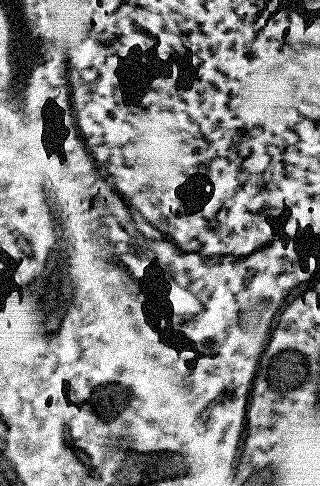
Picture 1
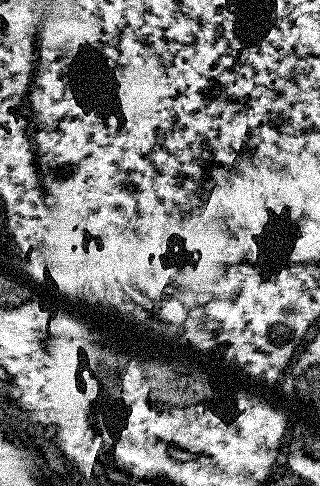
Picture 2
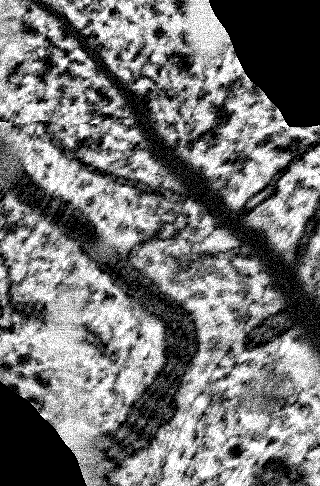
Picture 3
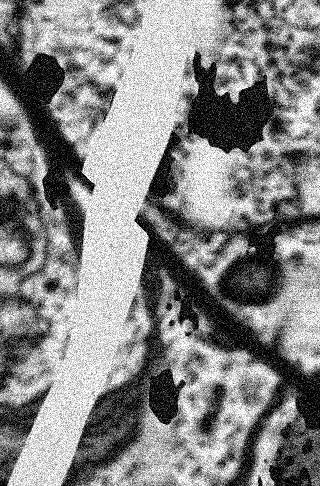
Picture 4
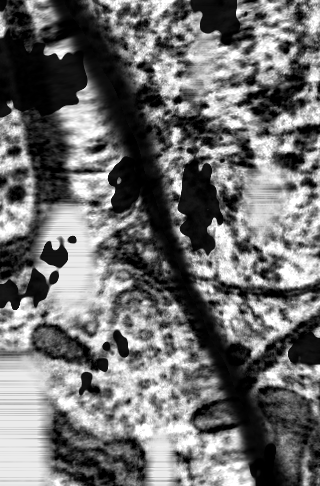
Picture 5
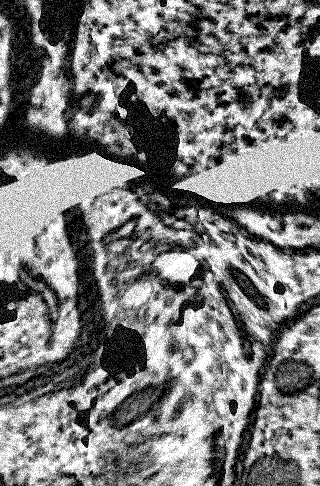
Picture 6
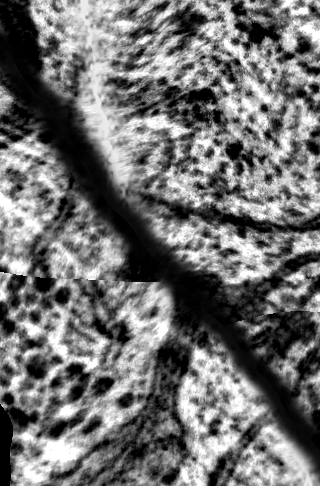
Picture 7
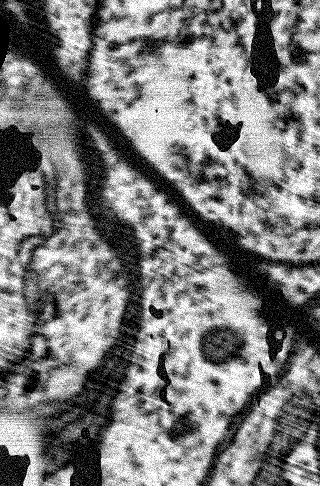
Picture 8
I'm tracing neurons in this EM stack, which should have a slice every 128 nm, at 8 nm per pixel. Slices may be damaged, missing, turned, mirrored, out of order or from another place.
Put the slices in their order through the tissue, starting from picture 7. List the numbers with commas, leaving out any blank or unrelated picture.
7, 8, 4, 3, 6, 1, 2, 5

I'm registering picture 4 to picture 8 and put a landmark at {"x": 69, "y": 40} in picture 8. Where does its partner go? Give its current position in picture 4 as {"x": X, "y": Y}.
{"x": 7, "y": 19}

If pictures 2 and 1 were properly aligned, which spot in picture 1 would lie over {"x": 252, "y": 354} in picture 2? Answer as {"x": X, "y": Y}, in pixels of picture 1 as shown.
{"x": 236, "y": 349}

